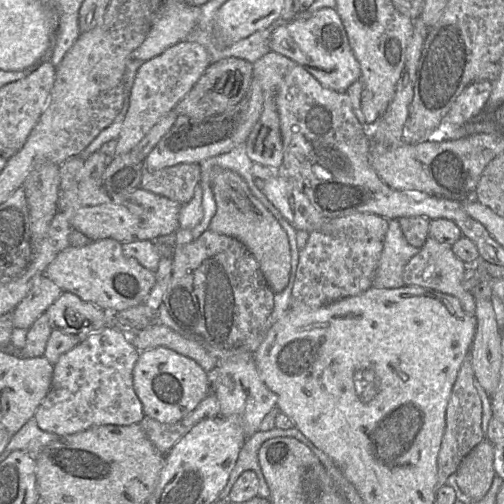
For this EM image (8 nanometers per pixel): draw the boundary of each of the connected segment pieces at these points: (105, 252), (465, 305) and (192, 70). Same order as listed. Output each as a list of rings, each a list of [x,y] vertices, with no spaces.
[[[112,238],[92,241],[83,247],[70,245],[56,256],[44,274],[62,291],[71,292],[109,312],[145,304],[156,282],[155,272],[143,267],[135,258],[125,255],[122,244]]]
[[[428,236],[420,251],[405,266],[403,281],[405,286],[419,286],[450,295],[459,301],[465,313],[475,316],[476,300],[472,293],[462,286],[462,278],[465,272],[464,262],[453,254],[451,247],[440,244]]]
[[[183,40],[146,61],[137,71],[130,93],[130,104],[117,139],[115,156],[132,151],[161,117],[175,106],[196,84],[208,66],[210,56],[204,46]]]

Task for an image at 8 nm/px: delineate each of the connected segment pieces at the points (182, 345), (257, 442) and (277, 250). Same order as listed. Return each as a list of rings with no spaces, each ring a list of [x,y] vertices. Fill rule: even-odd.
[[[153,323],[142,330],[134,331],[129,338],[140,352],[163,346],[193,359],[206,372],[218,365],[218,358],[211,355],[197,341],[188,339],[161,323]]]
[[[275,427],[268,431],[255,432],[251,437],[246,439],[244,445],[242,446],[235,466],[231,471],[228,481],[223,490],[221,491],[219,498],[223,500],[228,500],[228,495],[230,493],[231,488],[233,487],[238,477],[244,471],[255,472],[259,482],[259,490],[257,496],[262,499],[270,498],[270,490],[259,465],[258,451],[261,445],[266,440],[275,437],[292,437],[299,440],[303,444],[306,443],[307,445],[310,445],[311,443],[311,441],[306,436],[304,436],[297,427],[293,427],[290,429],[281,429]]]
[[[222,169],[215,172],[211,188],[216,213],[208,230],[229,236],[243,243],[256,259],[271,290],[277,294],[284,290],[290,279],[291,254],[288,237],[279,222],[251,193],[246,182],[235,172]]]

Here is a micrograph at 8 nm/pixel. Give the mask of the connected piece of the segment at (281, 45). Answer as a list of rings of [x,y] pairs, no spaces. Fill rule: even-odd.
[[[322,8],[307,19],[286,21],[286,24],[279,26],[272,33],[270,42],[272,52],[282,54],[296,64],[303,66],[322,86],[337,92],[346,92],[350,85],[361,78],[360,64],[350,47],[346,30],[336,9]]]

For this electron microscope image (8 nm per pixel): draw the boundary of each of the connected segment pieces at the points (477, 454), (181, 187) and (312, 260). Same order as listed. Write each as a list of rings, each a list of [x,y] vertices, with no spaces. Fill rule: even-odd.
[[[485,438],[463,458],[455,472],[461,492],[473,501],[481,500],[496,476],[493,463],[494,444]]]
[[[181,163],[143,172],[140,187],[184,205],[192,199],[200,178],[199,163]]]
[[[358,213],[328,220],[320,231],[309,232],[307,243],[298,254],[289,308],[312,310],[371,288],[387,229],[386,218]]]

